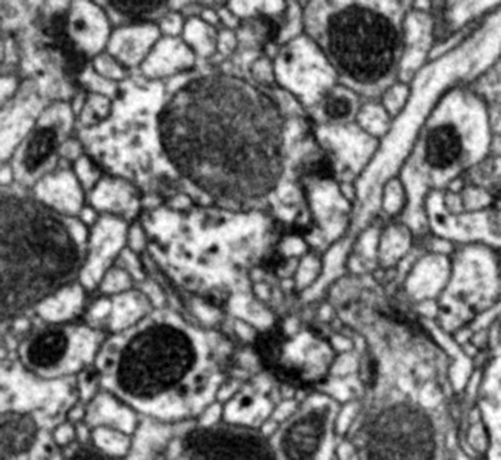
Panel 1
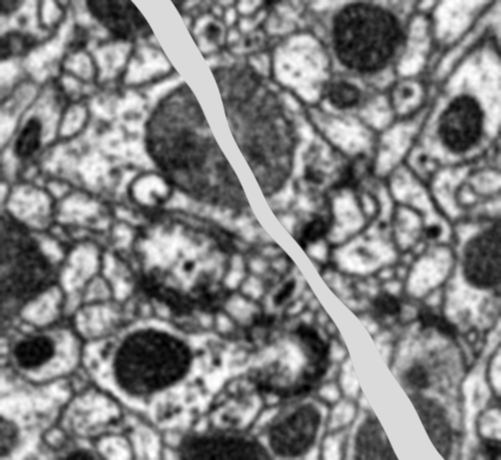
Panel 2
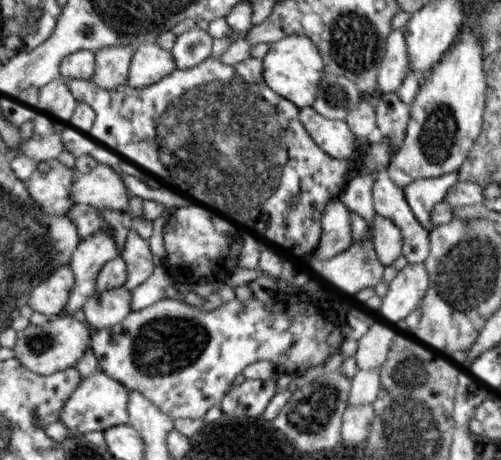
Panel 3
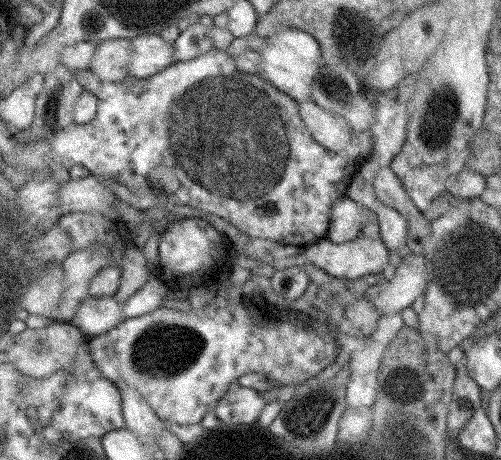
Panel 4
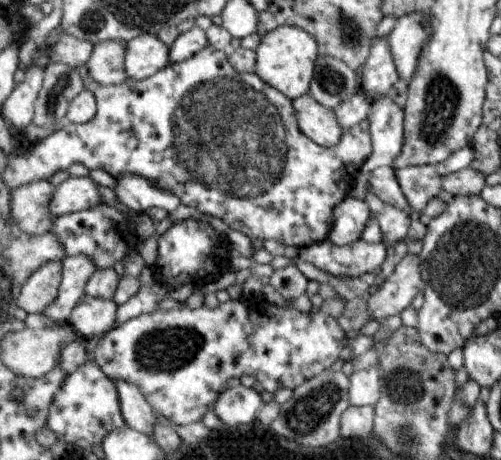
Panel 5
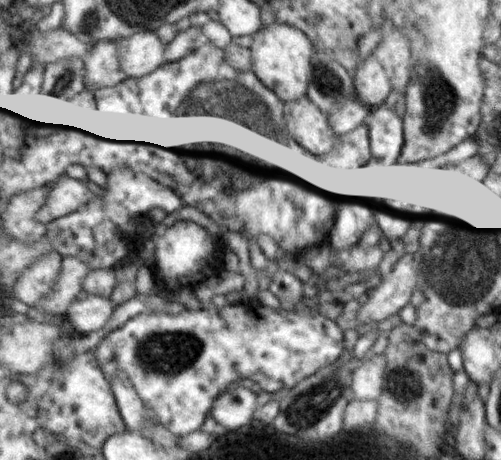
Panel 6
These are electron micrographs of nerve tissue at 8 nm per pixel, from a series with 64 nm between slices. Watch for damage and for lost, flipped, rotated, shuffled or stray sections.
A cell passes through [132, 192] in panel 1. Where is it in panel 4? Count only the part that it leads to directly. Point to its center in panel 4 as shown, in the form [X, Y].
[86, 196]

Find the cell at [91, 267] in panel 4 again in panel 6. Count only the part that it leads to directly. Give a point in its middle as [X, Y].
[69, 282]

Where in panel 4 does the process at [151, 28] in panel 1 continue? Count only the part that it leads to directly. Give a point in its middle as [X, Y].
[111, 62]

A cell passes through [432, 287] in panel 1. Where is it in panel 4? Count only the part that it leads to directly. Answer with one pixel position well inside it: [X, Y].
[410, 280]

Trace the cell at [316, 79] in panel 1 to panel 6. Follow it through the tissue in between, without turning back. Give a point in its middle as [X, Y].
[282, 54]

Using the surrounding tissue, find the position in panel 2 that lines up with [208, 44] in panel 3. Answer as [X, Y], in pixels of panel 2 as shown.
[221, 31]

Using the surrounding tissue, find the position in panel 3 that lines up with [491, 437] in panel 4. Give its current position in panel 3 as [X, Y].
[499, 423]

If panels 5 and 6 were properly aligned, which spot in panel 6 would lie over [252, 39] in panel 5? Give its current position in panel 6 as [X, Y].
[252, 38]

